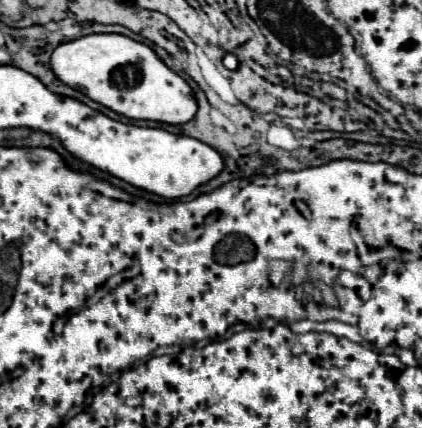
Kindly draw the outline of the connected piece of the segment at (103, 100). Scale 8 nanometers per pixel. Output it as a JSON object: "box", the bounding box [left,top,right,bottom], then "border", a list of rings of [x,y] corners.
{"box":[51,34,197,126],"border":[[[89,34],[71,42],[63,42],[55,48],[51,56],[51,68],[55,76],[59,76],[59,80],[63,80],[67,86],[81,90],[91,100],[133,120],[153,120],[177,126],[189,122],[197,114],[197,100],[187,80],[167,68],[153,48],[143,42],[135,42],[123,34]]]}

